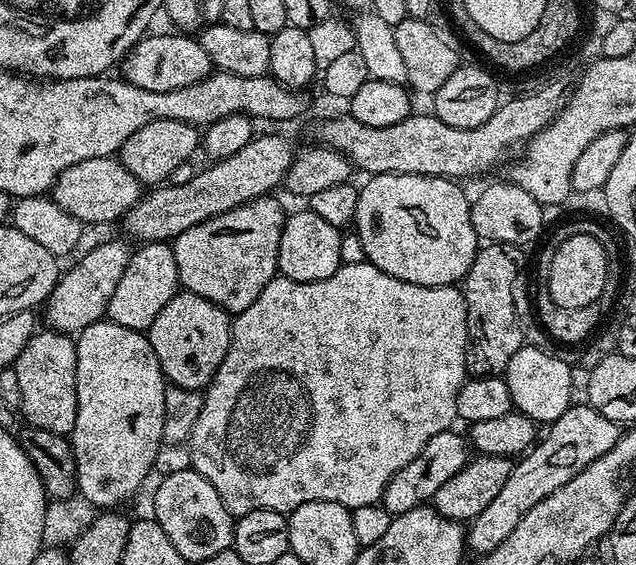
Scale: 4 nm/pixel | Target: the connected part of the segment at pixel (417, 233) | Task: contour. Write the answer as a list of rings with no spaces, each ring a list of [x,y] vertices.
[[[375,174],[365,179],[358,191],[353,229],[358,229],[358,242],[362,245],[365,261],[376,268],[421,286],[452,286],[461,283],[476,256],[480,239],[472,228],[471,199],[461,190],[457,181],[433,178],[423,174]]]

